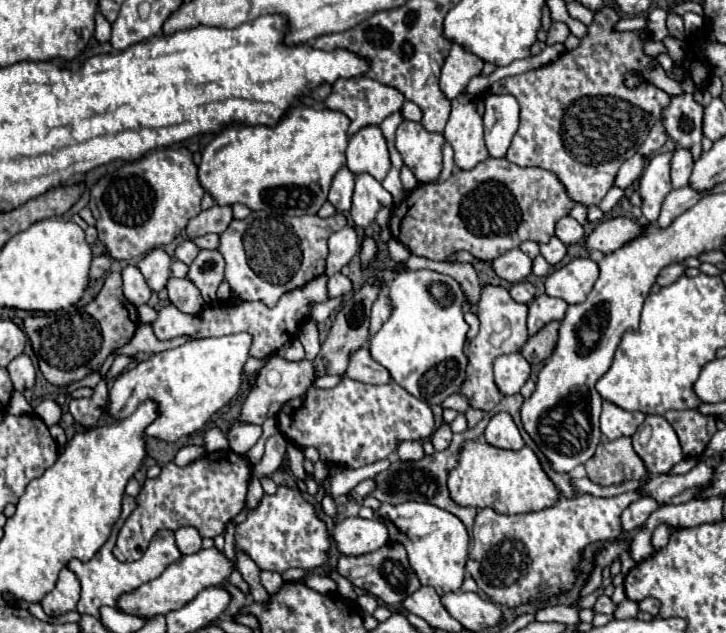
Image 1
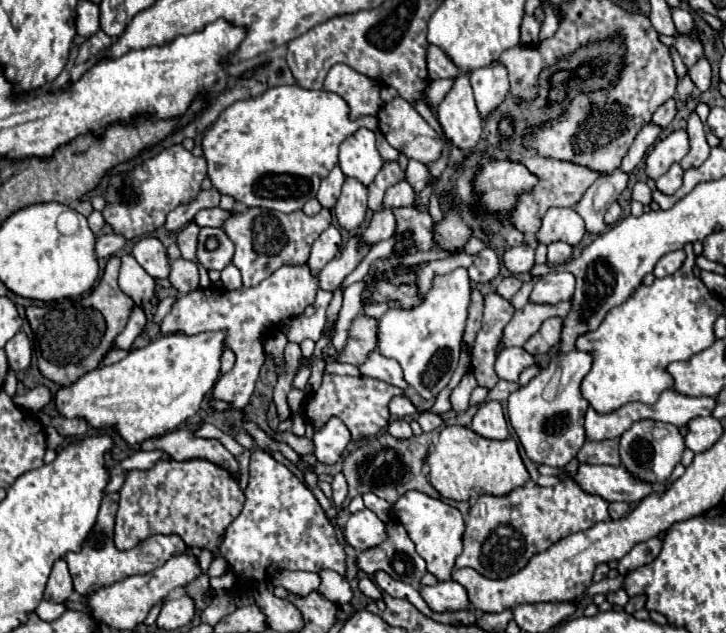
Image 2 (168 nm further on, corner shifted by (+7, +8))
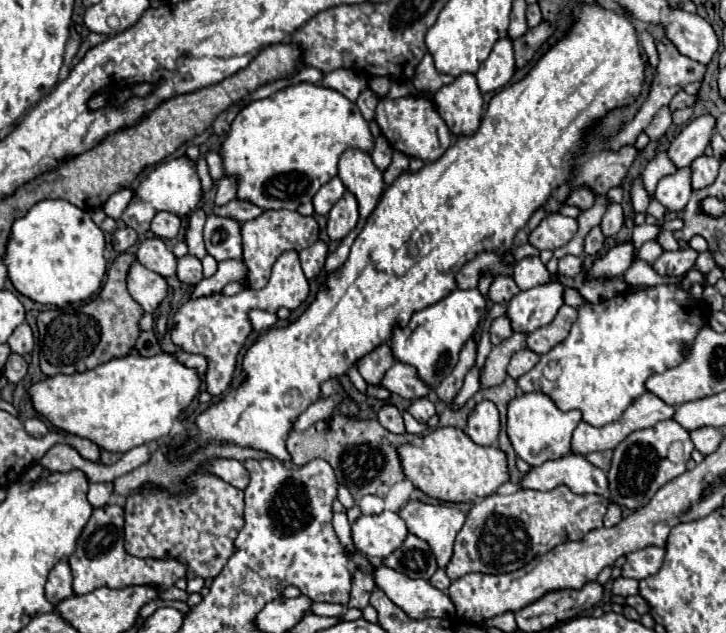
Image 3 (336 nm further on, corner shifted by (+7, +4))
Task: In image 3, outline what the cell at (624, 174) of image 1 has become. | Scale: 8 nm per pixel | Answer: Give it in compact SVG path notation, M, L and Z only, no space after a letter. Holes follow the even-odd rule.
M665 105L665 107L659 109L659 113L653 117L651 125L649 125L645 131L647 131L647 135L649 135L651 141L657 141L659 137L665 135L665 131L667 131L669 125L671 125L671 111L669 111L669 107Z

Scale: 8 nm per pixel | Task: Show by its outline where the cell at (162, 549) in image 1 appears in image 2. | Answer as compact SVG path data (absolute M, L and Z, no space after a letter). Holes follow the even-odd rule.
M107 493L103 497L97 523L91 529L89 537L85 539L85 547L79 553L69 553L65 557L65 561L69 565L69 573L73 573L73 587L81 597L89 597L97 589L113 585L115 581L125 579L129 575L149 573L149 571L161 567L165 561L169 561L171 555L183 553L187 549L183 539L177 537L175 533L171 533L171 535L151 535L151 537L147 537L145 541L141 541L137 547L133 547L129 551L117 551L115 545L113 545L113 525L115 525L117 503L119 503L119 493Z

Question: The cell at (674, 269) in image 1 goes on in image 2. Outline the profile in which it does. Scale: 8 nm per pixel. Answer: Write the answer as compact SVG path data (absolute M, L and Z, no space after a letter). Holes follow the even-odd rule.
M673 251L673 253L667 253L659 259L659 263L655 265L655 271L653 275L655 277L667 277L671 273L675 273L685 261L685 251Z

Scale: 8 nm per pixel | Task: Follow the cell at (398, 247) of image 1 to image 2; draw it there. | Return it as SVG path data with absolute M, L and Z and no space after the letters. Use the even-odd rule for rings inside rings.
M355 233L349 237L347 247L343 249L343 255L339 259L333 259L321 269L321 273L313 275L309 273L309 265L295 265L295 267L281 267L277 269L271 277L261 281L257 287L241 287L237 291L227 291L223 287L207 287L207 289L197 289L189 295L181 295L171 311L165 315L161 321L161 333L185 333L185 335L197 335L201 331L227 331L225 347L231 349L237 355L235 367L223 375L223 381L217 381L213 387L213 397L229 403L235 411L245 409L249 403L255 383L259 379L259 371L265 363L265 353L263 353L263 341L265 337L273 335L283 327L285 319L295 319L299 317L309 305L313 305L315 295L319 289L335 291L341 281L365 259L369 253L371 245L359 245L363 235Z

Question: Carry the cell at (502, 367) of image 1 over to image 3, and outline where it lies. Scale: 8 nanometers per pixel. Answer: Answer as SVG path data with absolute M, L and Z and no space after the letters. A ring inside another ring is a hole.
M523 347L521 351L517 351L517 353L511 357L511 363L509 363L509 367L507 367L507 373L509 373L513 379L519 379L519 377L525 375L527 371L531 371L537 361L539 361L539 355L533 353L531 349Z

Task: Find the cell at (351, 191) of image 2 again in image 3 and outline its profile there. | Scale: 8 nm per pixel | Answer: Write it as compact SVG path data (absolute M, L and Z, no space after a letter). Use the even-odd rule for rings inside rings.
M345 193L329 211L327 219L327 235L333 241L343 239L359 221L359 205L351 193Z

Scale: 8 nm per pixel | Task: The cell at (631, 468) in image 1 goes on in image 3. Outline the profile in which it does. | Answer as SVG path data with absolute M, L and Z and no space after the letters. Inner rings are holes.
M597 451L597 453L591 453L587 455L587 461L593 463L595 467L607 471L609 465L611 465L611 457L613 457L613 451Z

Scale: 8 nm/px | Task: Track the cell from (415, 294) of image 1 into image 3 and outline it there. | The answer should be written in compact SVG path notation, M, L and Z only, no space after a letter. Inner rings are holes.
M455 289L445 299L423 311L425 315L415 315L409 327L393 331L391 349L399 361L413 365L419 371L419 377L433 387L441 381L443 371L447 375L453 371L465 341L475 333L481 317L487 313L487 303L479 289Z

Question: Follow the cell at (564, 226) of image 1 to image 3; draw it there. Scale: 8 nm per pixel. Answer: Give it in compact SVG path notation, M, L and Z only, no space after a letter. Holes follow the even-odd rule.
M549 213L531 233L529 233L529 243L537 247L539 251L551 249L555 251L557 247L567 245L573 235L577 233L577 219L573 217L563 217L559 213Z

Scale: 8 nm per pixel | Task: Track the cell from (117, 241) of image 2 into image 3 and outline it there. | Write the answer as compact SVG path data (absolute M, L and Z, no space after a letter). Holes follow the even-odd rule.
M125 227L125 229L117 229L117 231L113 233L113 237L111 237L111 245L113 245L115 251L123 253L123 251L131 249L131 247L137 243L137 239L139 239L139 235L137 235L133 229Z

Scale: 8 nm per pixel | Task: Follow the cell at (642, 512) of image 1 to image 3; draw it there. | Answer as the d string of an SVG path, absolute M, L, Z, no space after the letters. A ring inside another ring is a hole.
M611 503L609 509L607 509L607 513L605 513L603 523L605 523L605 527L613 527L613 525L617 525L619 521L621 521L621 509L619 509L615 503Z

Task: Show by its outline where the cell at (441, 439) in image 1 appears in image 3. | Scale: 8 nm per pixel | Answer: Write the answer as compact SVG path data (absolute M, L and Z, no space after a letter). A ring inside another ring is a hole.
M415 399L407 411L409 411L419 423L427 423L427 419L435 415L435 407L433 407L433 403L431 403L429 399Z

